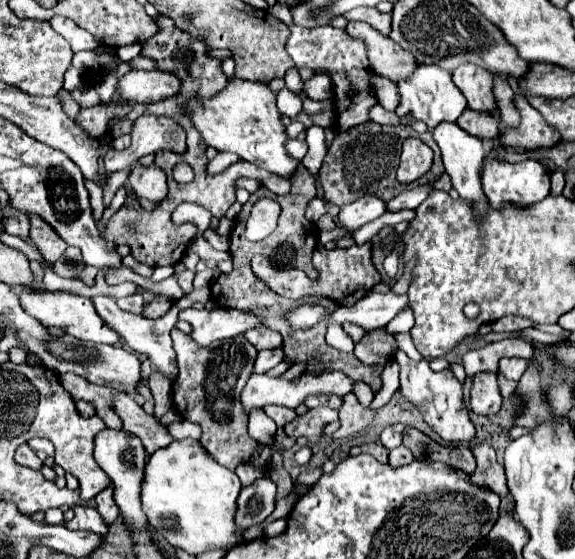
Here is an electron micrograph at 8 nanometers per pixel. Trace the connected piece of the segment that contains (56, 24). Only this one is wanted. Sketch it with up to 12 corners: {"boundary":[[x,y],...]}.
{"boundary":[[52,16],[50,24],[74,52],[98,46],[90,32],[70,18]]}

